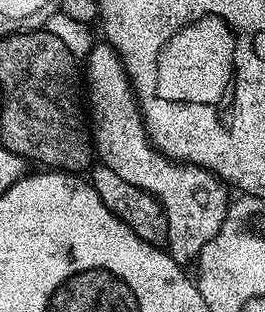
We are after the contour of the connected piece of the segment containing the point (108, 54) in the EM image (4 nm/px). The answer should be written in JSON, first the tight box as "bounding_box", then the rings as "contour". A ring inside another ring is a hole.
{"bounding_box":[84,42,230,266],"contour":[[[105,42],[95,43],[84,57],[84,88],[88,93],[88,119],[92,125],[92,139],[97,159],[108,170],[113,170],[124,182],[138,186],[157,198],[168,218],[168,238],[166,251],[178,264],[186,266],[193,263],[207,244],[221,230],[229,208],[230,192],[217,176],[195,164],[172,161],[163,155],[150,141],[142,120],[138,100],[134,96],[132,82],[127,78],[126,67],[116,50]]]}

